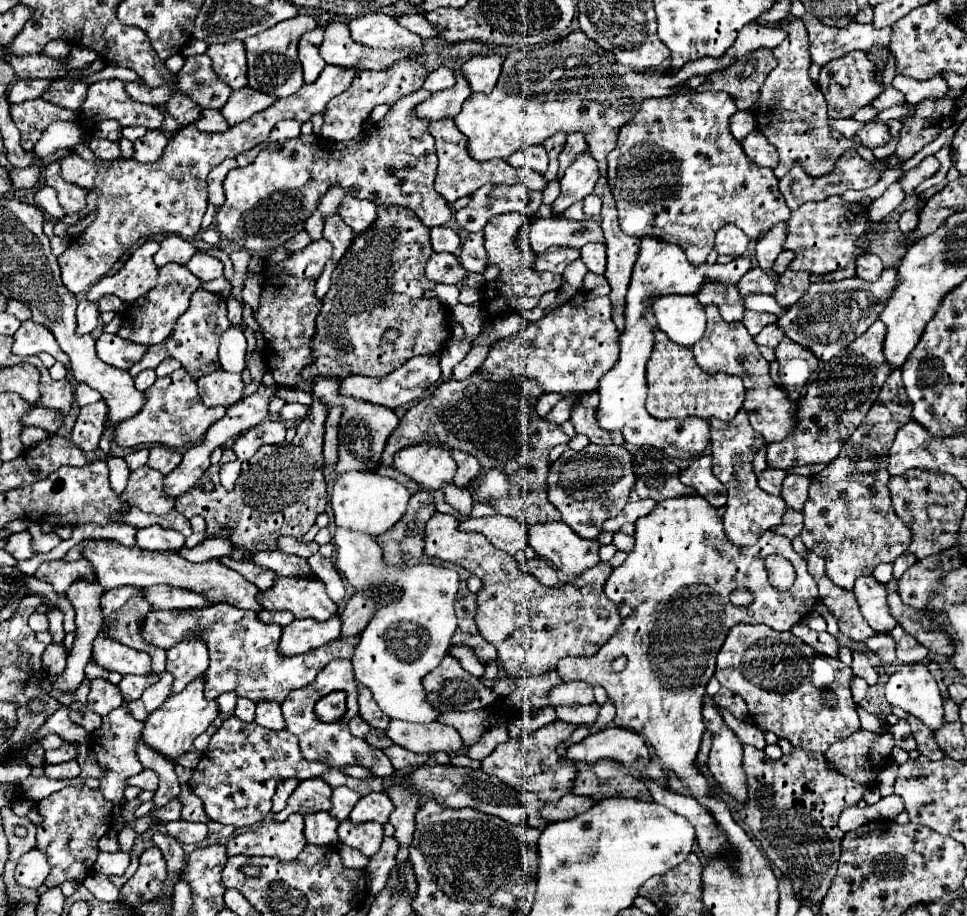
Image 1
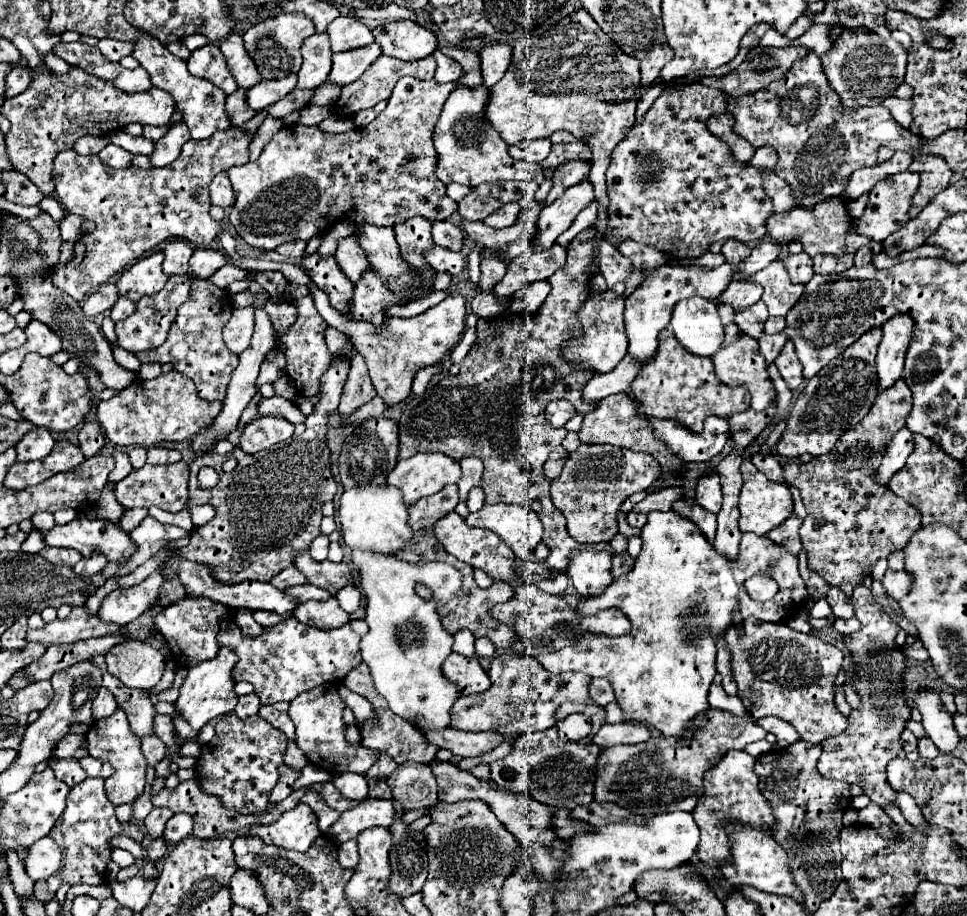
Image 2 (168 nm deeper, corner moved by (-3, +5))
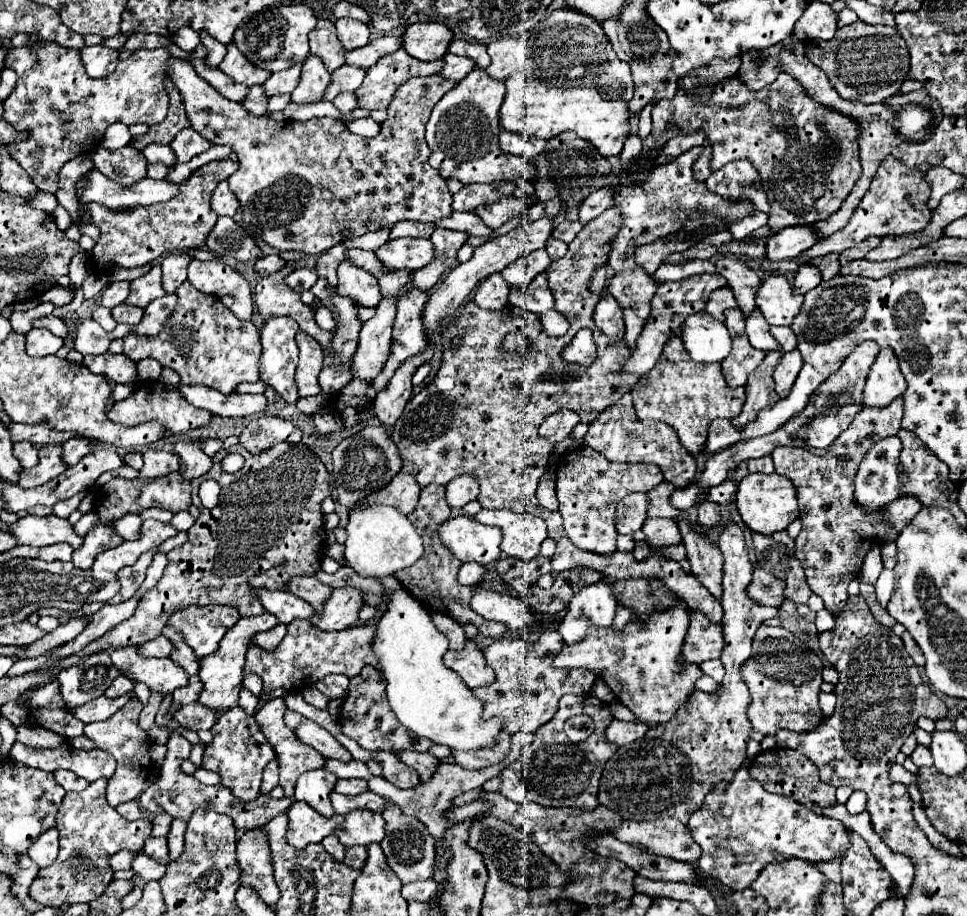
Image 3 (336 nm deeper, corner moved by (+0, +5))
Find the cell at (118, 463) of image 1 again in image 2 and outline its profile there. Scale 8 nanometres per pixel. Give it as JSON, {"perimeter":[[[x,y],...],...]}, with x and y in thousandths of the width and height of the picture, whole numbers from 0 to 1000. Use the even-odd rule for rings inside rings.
{"perimeter":[[[114,527],[114,529],[110,529],[108,538],[103,540],[103,545],[101,545],[99,553],[97,553],[97,560],[101,562],[101,567],[114,569],[114,571],[124,571],[124,567],[126,567],[126,562],[128,562],[130,556],[124,553],[118,545],[120,543],[116,540],[116,527]]]}

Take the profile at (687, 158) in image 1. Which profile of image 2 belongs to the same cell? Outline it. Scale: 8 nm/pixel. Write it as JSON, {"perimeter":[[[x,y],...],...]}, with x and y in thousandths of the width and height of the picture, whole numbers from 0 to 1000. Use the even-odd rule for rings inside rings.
{"perimeter":[[[716,91],[699,99],[689,97],[666,126],[666,132],[658,134],[645,154],[637,158],[627,187],[631,222],[629,248],[623,259],[629,265],[639,270],[645,261],[654,261],[689,270],[689,276],[695,276],[697,281],[724,281],[732,274],[736,263],[761,261],[774,265],[792,257],[792,239],[798,235],[798,219],[794,219],[786,202],[790,189],[771,178],[761,178],[753,158],[743,150],[736,150],[730,139],[734,126],[751,121],[749,110],[751,102],[726,91]]]}

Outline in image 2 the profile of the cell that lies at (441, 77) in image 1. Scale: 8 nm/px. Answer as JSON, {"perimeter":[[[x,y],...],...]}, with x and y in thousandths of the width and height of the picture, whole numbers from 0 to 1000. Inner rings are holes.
{"perimeter":[[[451,56],[449,62],[451,62],[451,69],[453,69],[453,75],[451,75],[449,86],[451,86],[453,91],[463,91],[463,88],[474,91],[476,84],[478,84],[478,73],[476,73],[469,64],[457,60],[455,56]]]}

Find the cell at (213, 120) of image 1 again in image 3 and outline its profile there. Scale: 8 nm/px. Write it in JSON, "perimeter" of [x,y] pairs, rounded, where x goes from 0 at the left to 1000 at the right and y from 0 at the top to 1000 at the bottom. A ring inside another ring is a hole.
{"perimeter":[[[262,93],[257,95],[257,102],[253,104],[253,110],[249,110],[253,115],[253,119],[262,126],[272,126],[276,119],[276,106],[272,102],[270,93]]]}

